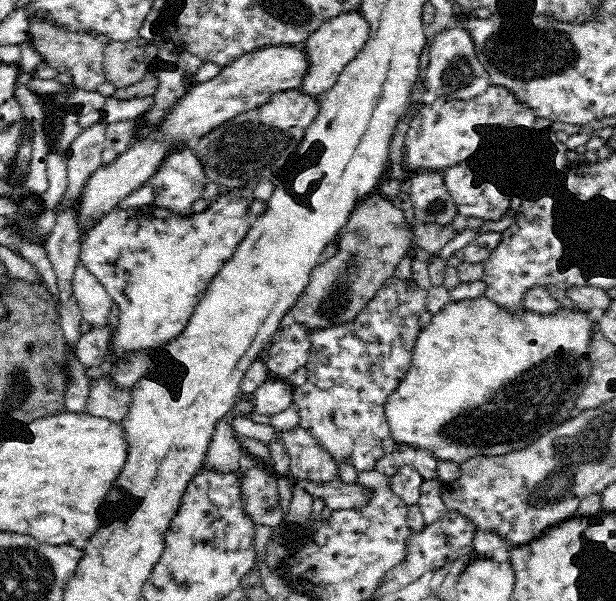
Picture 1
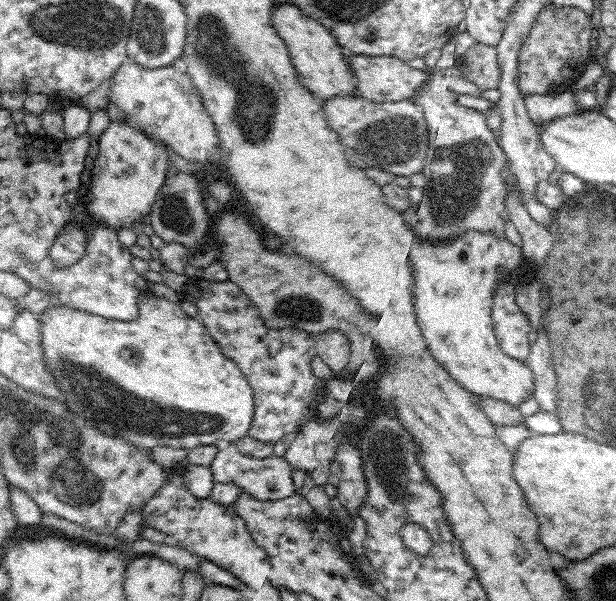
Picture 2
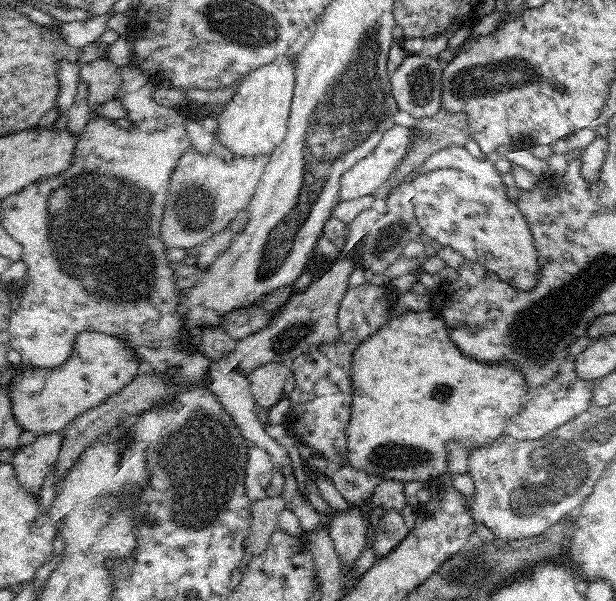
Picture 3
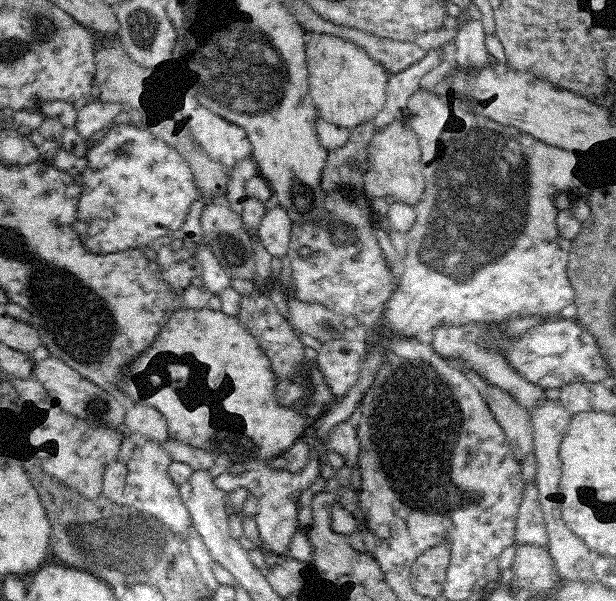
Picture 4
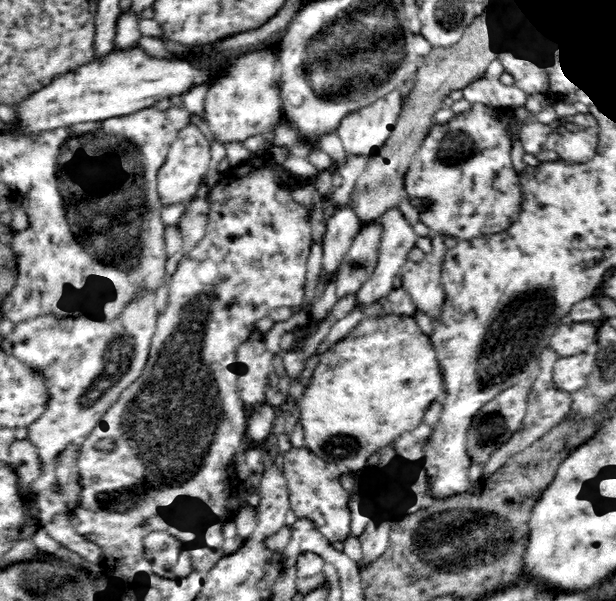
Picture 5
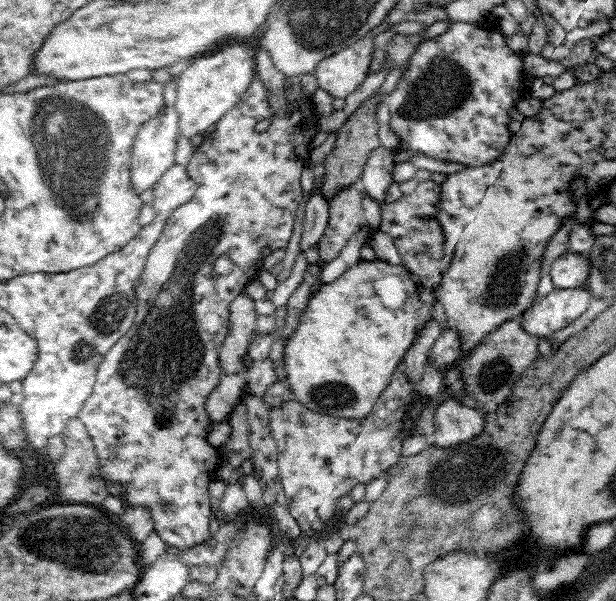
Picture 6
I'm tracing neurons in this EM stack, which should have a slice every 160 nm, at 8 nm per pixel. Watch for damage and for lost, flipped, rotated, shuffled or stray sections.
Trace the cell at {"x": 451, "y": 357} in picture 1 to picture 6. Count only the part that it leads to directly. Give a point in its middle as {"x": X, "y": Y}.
{"x": 359, "y": 332}

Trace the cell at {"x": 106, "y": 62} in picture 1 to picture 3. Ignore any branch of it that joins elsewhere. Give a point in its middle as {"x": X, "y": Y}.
{"x": 102, "y": 76}

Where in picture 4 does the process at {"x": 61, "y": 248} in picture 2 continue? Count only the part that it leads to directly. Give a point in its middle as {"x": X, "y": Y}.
{"x": 135, "y": 191}

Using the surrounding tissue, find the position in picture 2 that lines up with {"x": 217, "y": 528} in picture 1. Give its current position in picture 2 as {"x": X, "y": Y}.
{"x": 401, "y": 540}

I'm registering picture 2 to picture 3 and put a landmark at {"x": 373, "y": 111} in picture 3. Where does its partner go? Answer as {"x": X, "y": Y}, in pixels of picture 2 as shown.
{"x": 201, "y": 46}

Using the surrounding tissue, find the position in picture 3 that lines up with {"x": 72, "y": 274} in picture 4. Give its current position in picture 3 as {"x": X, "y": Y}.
{"x": 534, "y": 299}

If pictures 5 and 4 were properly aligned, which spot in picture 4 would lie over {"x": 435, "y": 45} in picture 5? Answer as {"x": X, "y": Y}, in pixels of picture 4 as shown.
{"x": 153, "y": 48}

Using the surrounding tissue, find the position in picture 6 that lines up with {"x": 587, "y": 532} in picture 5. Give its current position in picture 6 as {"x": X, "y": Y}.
{"x": 611, "y": 457}

